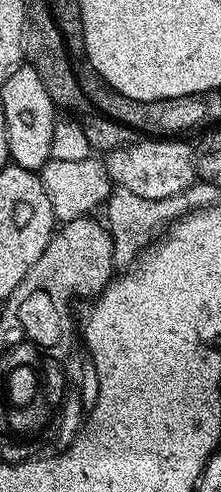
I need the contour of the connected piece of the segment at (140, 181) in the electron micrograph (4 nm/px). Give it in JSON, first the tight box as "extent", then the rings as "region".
{"extent":[103,138,198,199],"region":[[[177,138],[140,139],[107,153],[103,163],[113,185],[125,187],[141,198],[164,199],[182,194],[196,183],[198,177],[193,145],[183,144]]]}

